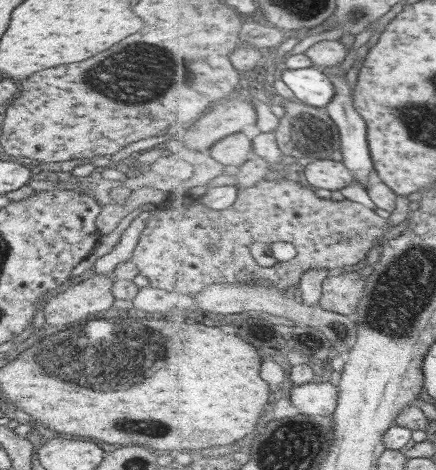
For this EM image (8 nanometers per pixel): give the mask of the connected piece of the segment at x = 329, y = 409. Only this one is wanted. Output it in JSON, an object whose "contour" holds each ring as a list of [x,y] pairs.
{"contour":[[[325,378],[312,380],[290,390],[292,405],[300,414],[311,416],[330,416],[336,411],[339,400],[339,387]]]}

